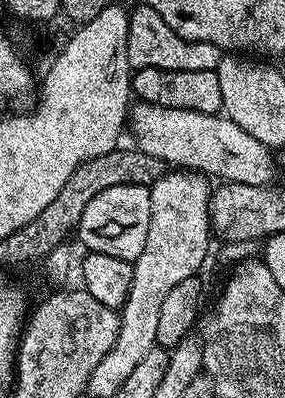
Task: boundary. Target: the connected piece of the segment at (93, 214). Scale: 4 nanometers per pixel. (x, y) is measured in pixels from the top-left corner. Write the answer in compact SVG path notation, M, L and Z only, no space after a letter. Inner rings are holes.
M122 185L109 187L109 191L101 191L85 207L85 215L81 215L77 237L83 240L84 250L101 255L113 255L113 259L125 259L134 263L145 251L145 235L149 235L149 215L151 214L151 191L146 185Z

